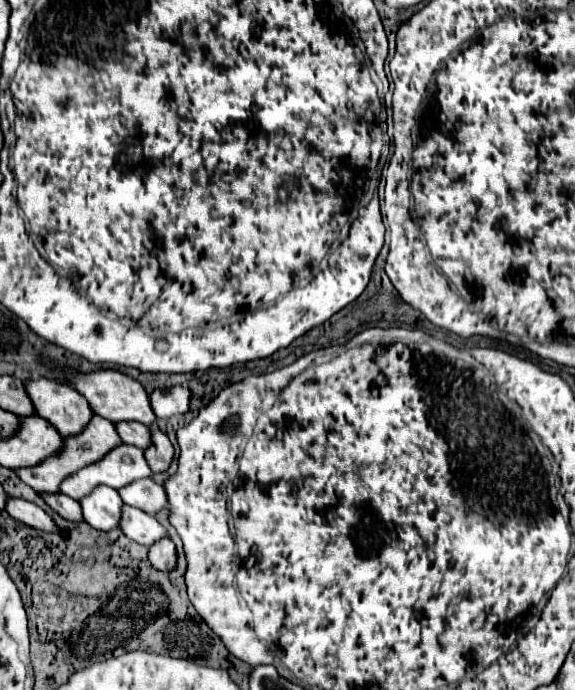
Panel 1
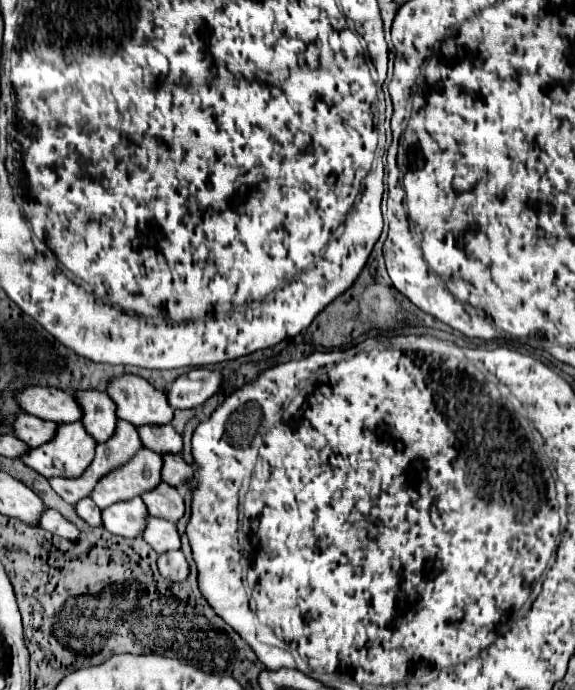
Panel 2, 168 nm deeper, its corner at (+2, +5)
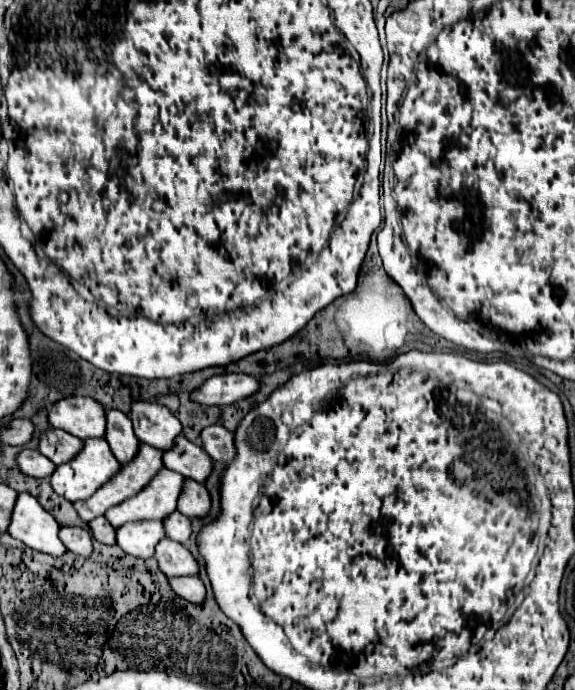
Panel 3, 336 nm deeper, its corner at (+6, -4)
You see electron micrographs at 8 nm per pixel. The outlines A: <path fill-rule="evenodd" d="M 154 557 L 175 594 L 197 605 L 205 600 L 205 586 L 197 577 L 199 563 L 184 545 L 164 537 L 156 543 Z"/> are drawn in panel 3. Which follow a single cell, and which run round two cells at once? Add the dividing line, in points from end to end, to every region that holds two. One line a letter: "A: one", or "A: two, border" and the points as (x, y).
A: two, border (168, 577), (179, 575), (192, 575), (196, 577)

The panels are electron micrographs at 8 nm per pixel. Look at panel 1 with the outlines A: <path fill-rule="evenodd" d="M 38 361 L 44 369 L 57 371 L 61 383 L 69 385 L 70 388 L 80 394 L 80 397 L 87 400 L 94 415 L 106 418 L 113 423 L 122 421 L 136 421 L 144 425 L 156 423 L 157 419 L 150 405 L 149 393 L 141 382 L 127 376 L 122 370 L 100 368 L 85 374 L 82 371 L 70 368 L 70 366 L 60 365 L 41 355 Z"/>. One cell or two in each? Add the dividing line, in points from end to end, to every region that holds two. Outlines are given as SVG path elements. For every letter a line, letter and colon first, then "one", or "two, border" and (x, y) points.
A: one

